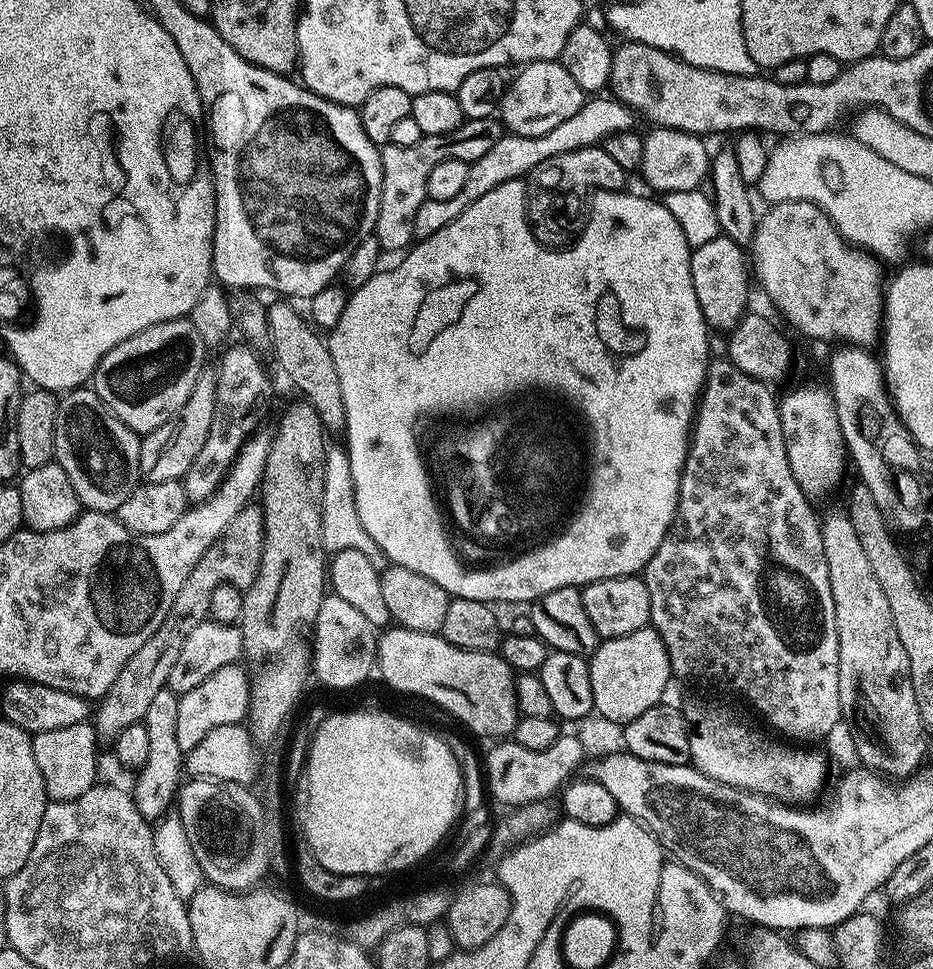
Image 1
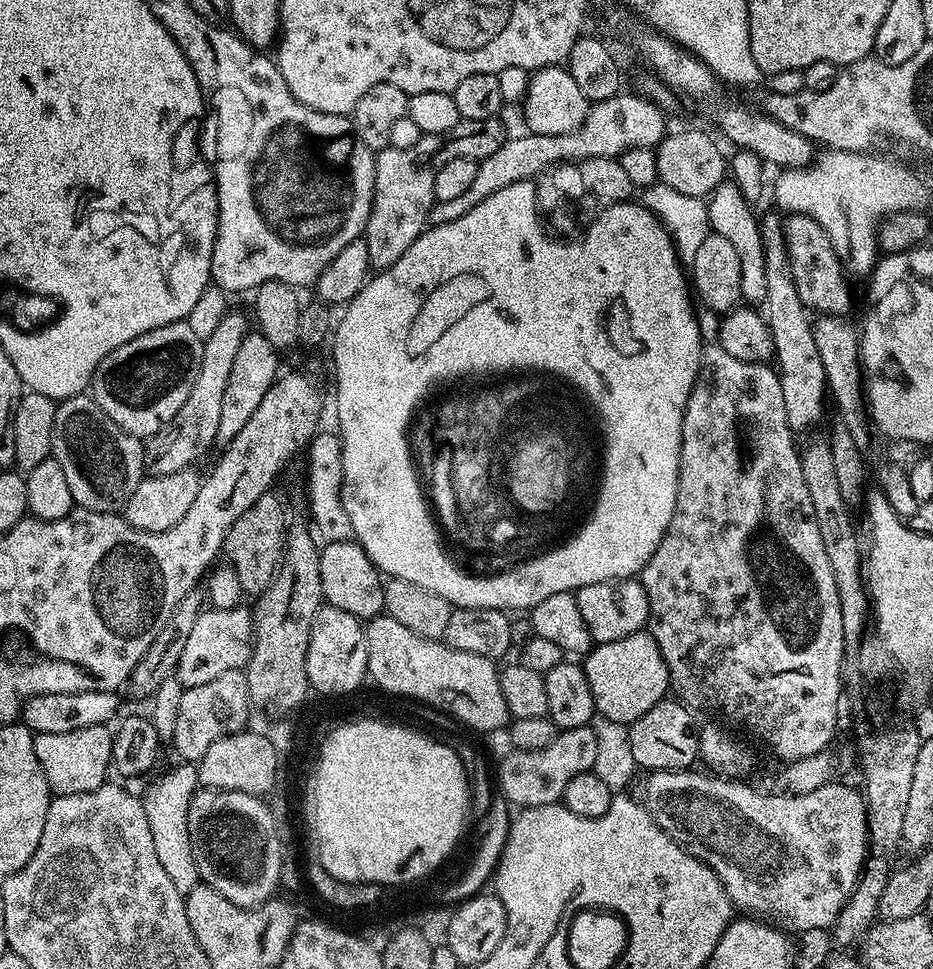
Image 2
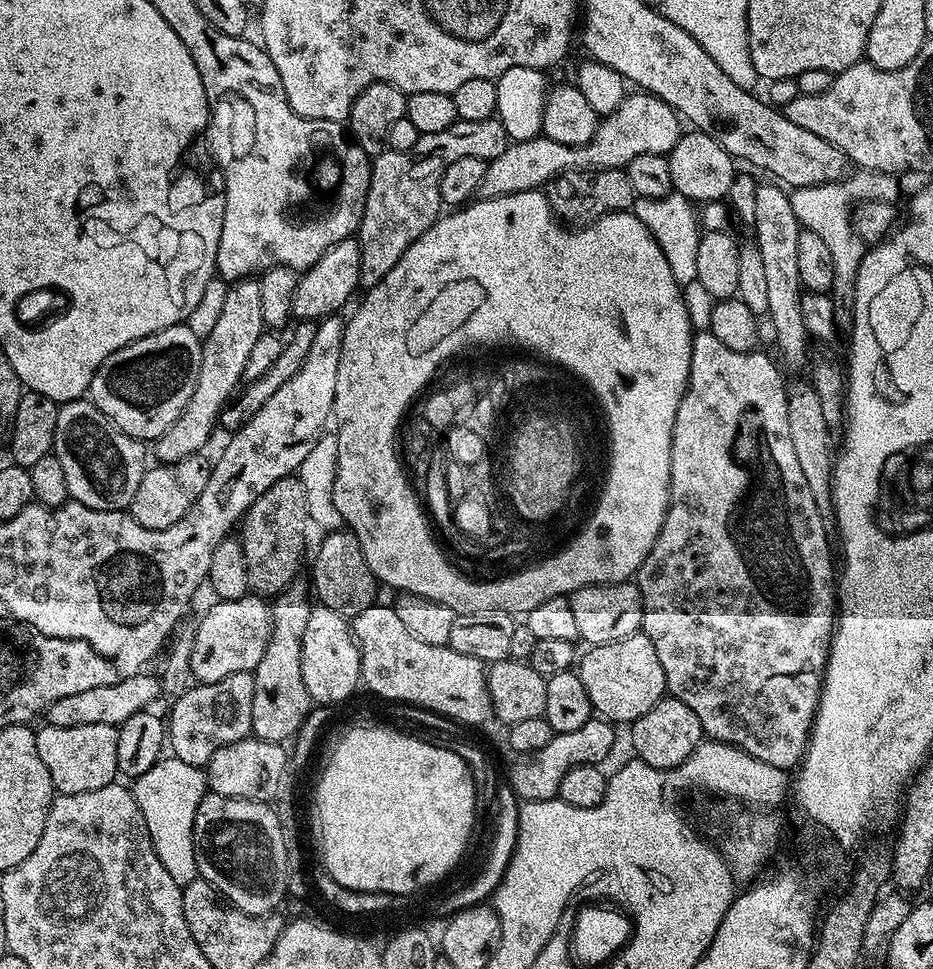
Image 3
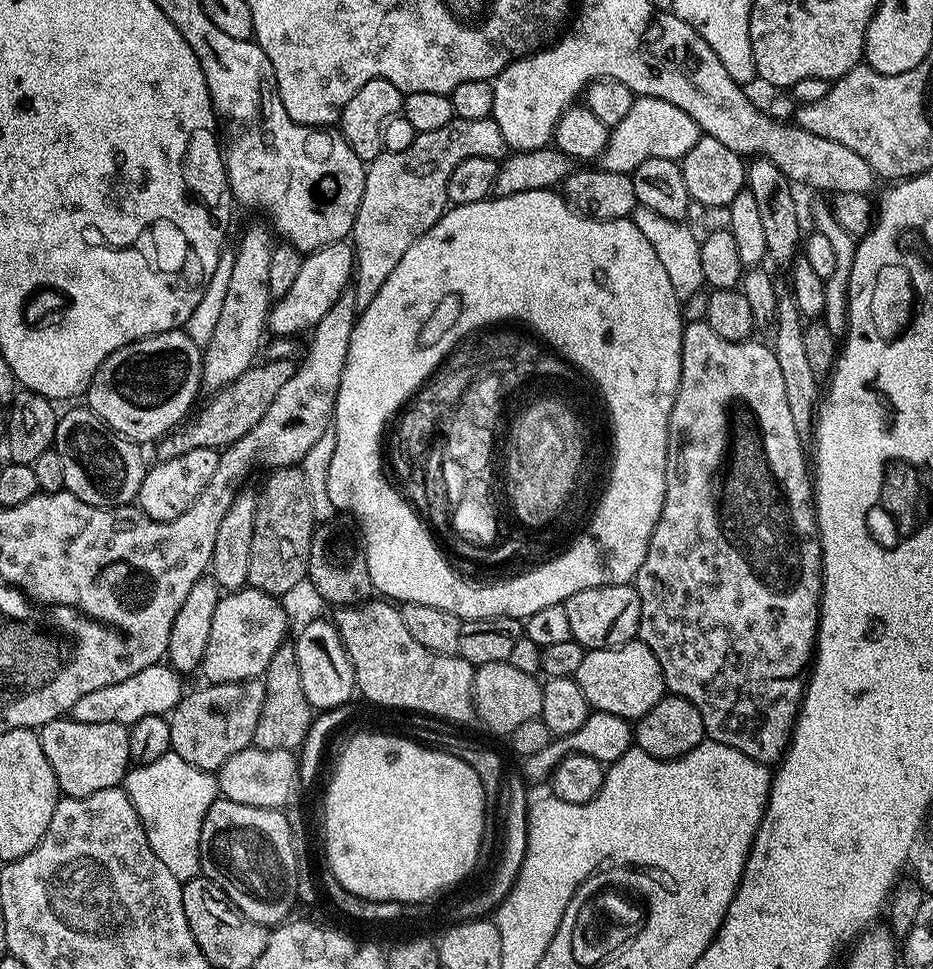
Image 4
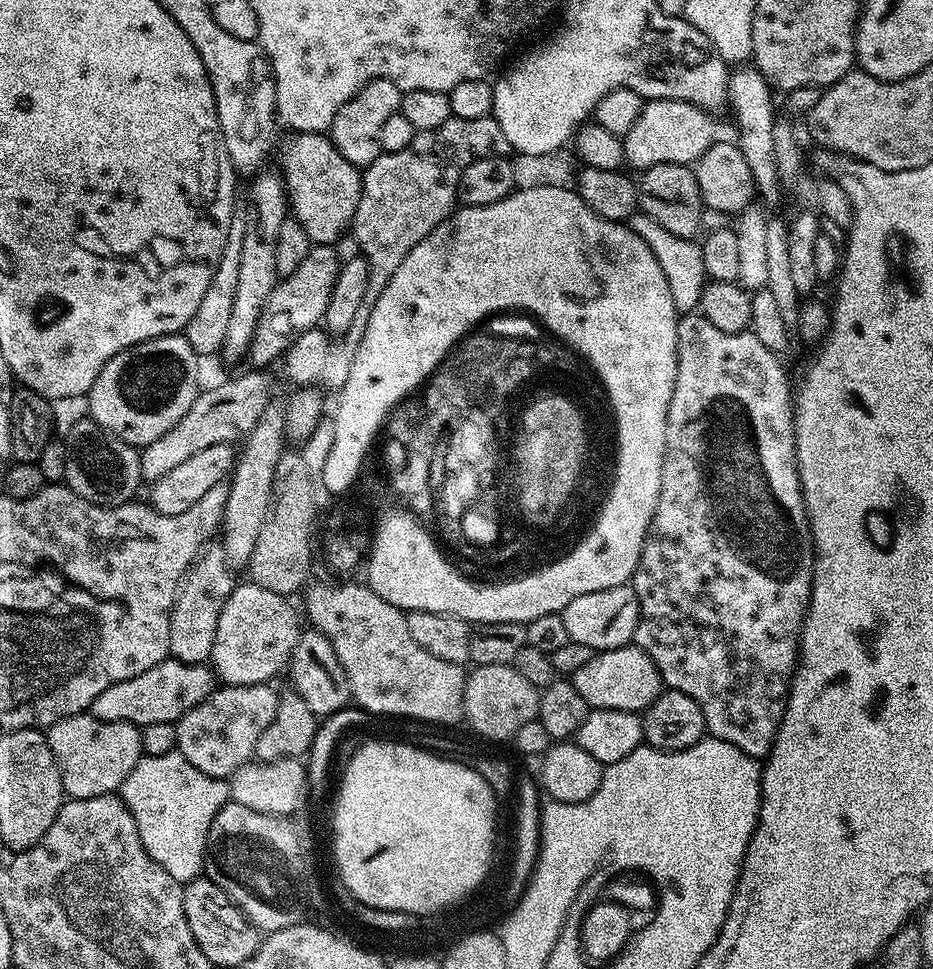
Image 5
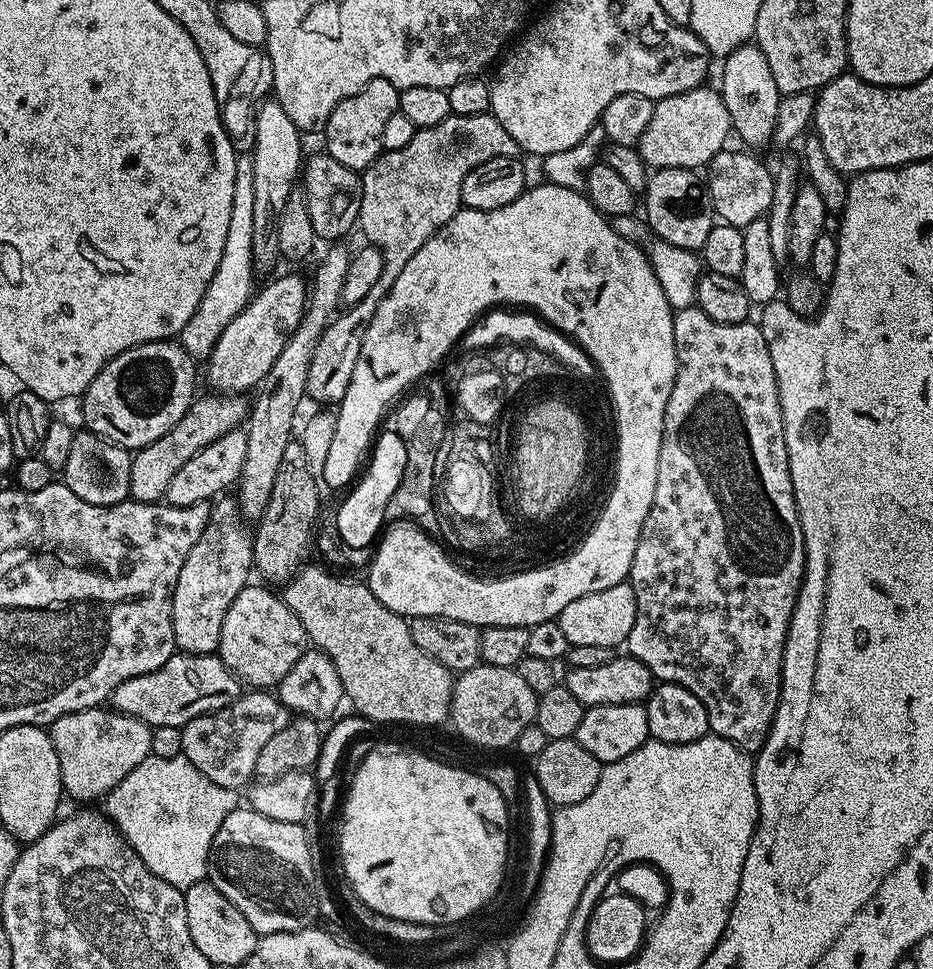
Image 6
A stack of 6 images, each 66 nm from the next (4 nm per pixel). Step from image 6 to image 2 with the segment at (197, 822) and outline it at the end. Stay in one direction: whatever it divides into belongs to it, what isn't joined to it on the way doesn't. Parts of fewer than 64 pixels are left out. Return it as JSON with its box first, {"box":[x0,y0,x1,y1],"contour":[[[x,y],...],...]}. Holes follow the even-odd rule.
{"box":[143,762,201,893],"contour":[[[192,762],[177,763],[177,768],[164,772],[157,784],[148,788],[148,793],[143,793],[146,818],[150,822],[150,834],[154,837],[154,851],[158,853],[158,862],[166,870],[170,882],[179,892],[188,893],[194,890],[196,884],[201,883],[198,866],[194,862],[194,850],[190,846],[190,826],[188,825],[188,811],[190,798],[197,791],[196,764]]]}

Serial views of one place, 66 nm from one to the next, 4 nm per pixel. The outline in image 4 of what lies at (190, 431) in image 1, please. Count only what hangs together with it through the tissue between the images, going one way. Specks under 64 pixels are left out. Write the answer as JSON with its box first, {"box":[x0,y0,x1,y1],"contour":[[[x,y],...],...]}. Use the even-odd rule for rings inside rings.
{"box":[202,223,274,393],"contour":[[[267,223],[264,224],[250,225],[241,236],[240,245],[234,249],[234,270],[230,270],[230,286],[226,289],[226,299],[222,301],[222,318],[218,318],[218,330],[214,330],[214,338],[210,338],[202,350],[202,384],[209,393],[225,388],[246,374],[265,343],[268,313],[274,303],[268,289],[274,232]]]}

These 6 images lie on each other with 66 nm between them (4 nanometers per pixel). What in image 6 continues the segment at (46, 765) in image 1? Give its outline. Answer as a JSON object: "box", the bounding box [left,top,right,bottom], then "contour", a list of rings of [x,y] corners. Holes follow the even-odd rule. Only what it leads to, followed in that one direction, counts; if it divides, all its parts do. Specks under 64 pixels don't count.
{"box":[50,706,152,800],"contour":[[[108,706],[62,714],[50,726],[54,754],[58,754],[58,770],[67,795],[76,800],[96,800],[108,795],[138,762],[152,755],[152,728],[133,716],[117,712]]]}

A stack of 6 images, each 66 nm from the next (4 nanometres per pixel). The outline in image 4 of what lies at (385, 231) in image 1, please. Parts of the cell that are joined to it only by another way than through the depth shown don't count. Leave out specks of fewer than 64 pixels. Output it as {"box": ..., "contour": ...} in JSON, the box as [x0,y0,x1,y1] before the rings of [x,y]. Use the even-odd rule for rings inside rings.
{"box":[350,118,510,310],"contour":[[[453,118],[449,124],[442,126],[442,130],[422,132],[415,139],[413,144],[408,144],[397,152],[391,150],[380,152],[378,158],[374,158],[366,168],[366,186],[362,190],[362,202],[356,205],[356,217],[350,237],[350,243],[356,254],[354,291],[356,306],[360,310],[370,306],[370,302],[374,302],[378,290],[382,290],[382,282],[390,278],[390,270],[398,266],[402,254],[406,254],[406,250],[410,250],[414,241],[422,234],[426,234],[426,230],[430,230],[430,226],[434,226],[434,222],[438,222],[438,218],[444,215],[449,207],[446,182],[454,166],[458,166],[458,162],[471,156],[504,158],[510,152],[506,138],[502,138],[502,130],[498,130],[498,122],[494,122],[491,118],[486,120]]]}

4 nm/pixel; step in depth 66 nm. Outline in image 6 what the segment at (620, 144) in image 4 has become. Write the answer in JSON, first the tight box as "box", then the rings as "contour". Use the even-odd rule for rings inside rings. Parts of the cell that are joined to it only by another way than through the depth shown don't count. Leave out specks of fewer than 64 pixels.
{"box":[638,86,732,170],"contour":[[[701,86],[692,88],[682,94],[667,96],[655,101],[656,109],[642,130],[642,138],[638,145],[640,157],[644,159],[649,169],[658,168],[691,168],[693,170],[703,169],[709,162],[725,147],[724,144],[732,132],[730,114],[726,114],[726,106],[722,102],[719,91],[715,87]]]}

